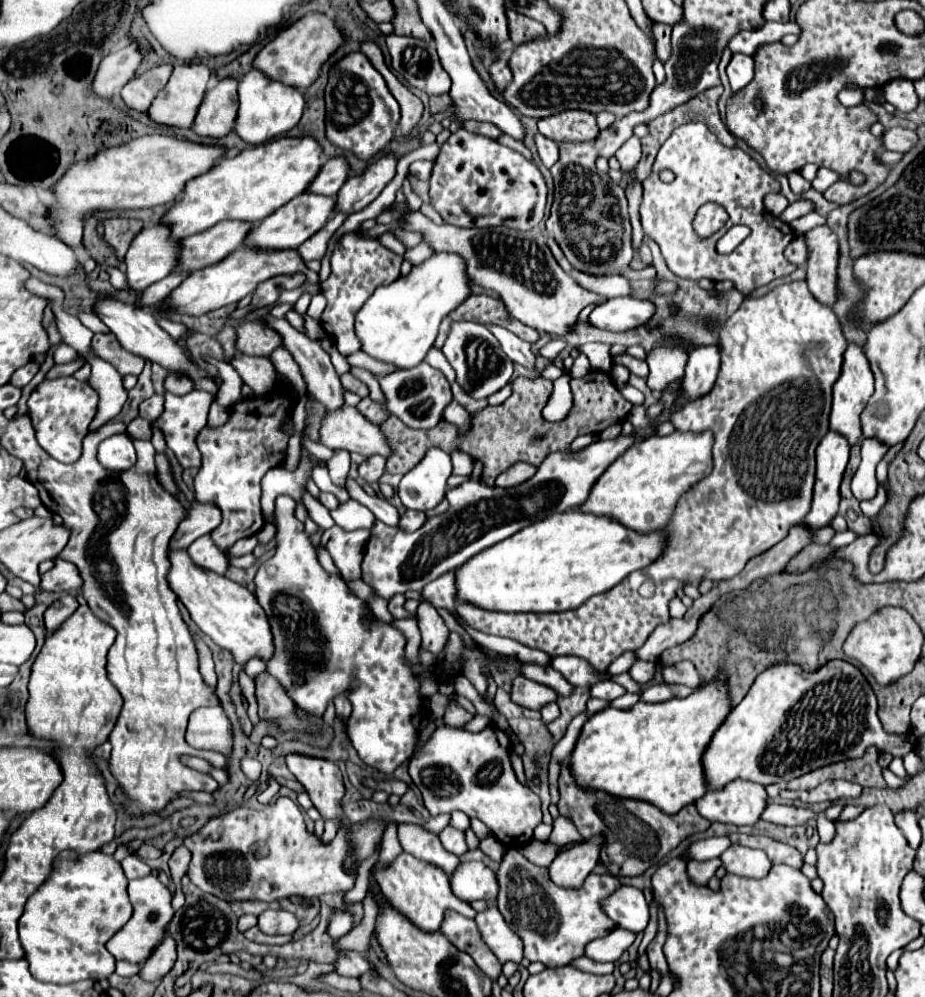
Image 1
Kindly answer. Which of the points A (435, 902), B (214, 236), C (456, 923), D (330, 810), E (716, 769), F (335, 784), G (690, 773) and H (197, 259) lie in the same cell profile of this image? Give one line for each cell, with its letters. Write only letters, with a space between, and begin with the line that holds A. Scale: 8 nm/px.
A
B H
C
D F
E
G

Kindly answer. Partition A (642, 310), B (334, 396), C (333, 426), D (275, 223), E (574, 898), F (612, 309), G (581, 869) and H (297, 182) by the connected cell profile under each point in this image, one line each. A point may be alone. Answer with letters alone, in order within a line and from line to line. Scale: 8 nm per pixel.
A F
B
C
D
E
G
H

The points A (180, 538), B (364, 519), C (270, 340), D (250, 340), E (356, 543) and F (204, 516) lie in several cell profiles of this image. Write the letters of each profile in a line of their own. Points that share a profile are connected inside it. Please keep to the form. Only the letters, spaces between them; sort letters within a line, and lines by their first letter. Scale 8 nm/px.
A F
B
C D
E

